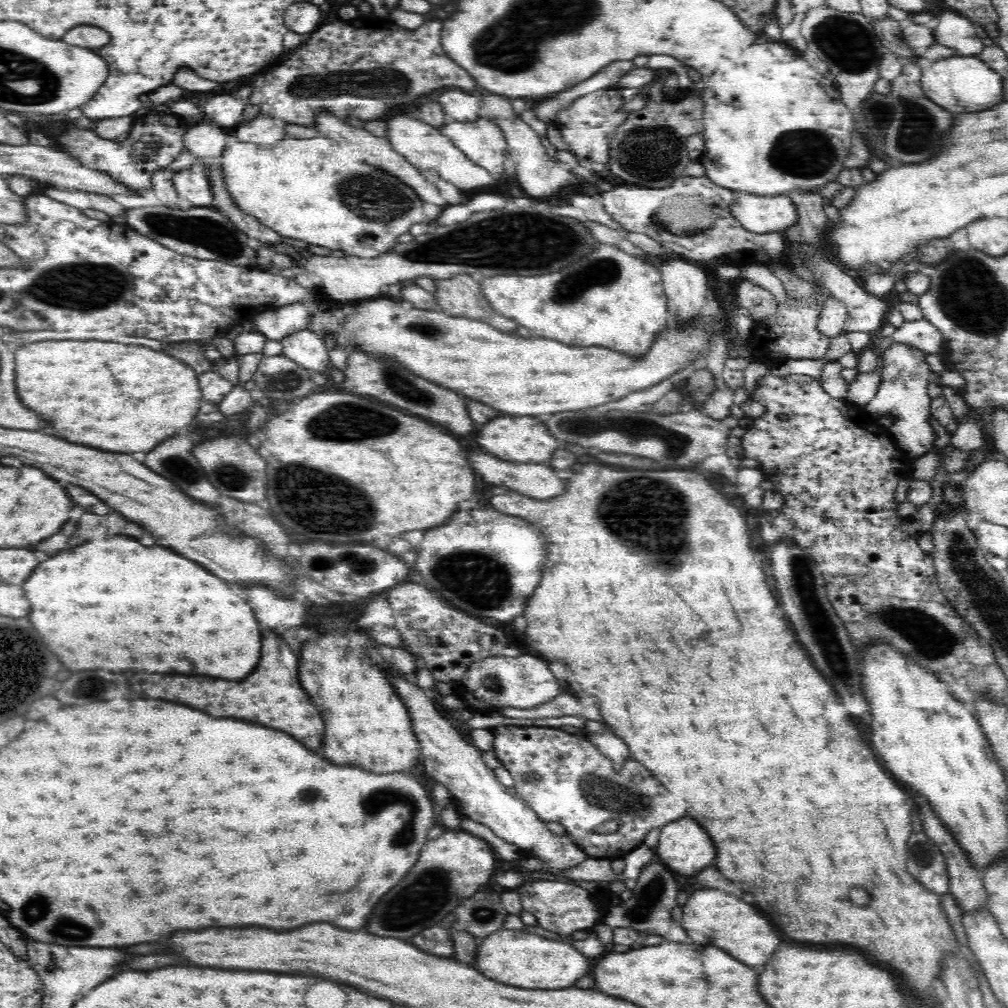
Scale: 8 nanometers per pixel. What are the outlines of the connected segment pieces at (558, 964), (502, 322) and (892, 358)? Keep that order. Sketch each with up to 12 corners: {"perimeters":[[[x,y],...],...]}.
{"perimeters":[[[504,928],[476,971],[520,988],[572,986],[590,970],[568,944]],[[477,279],[436,282],[439,309],[512,334],[519,324],[495,311]],[[892,344],[865,415],[914,459],[940,449],[930,424],[933,372],[921,350]]]}

